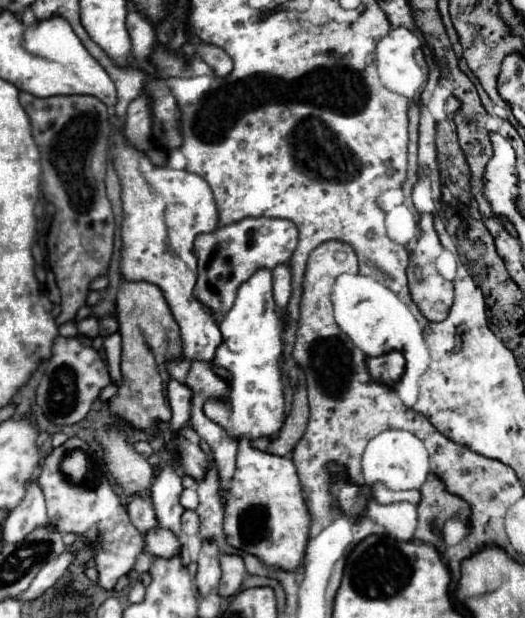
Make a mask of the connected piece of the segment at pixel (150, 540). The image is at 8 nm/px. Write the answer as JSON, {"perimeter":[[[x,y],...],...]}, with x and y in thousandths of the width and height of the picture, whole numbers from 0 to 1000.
{"perimeter":[[[297,854],[282,861],[274,877],[278,877],[278,890],[301,903],[331,903],[331,900],[343,900],[347,893],[343,871],[316,854]]]}

